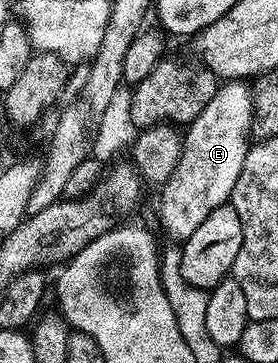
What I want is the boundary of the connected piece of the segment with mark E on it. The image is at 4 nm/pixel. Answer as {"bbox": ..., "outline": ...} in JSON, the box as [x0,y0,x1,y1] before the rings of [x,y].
{"bbox":[159,81,255,241],"outline":[[[223,81],[213,93],[213,101],[201,109],[201,113],[186,128],[183,135],[183,152],[181,157],[175,160],[175,172],[170,179],[162,184],[163,196],[159,199],[159,219],[163,222],[165,230],[171,234],[175,241],[188,239],[213,213],[213,209],[224,206],[230,200],[233,193],[233,185],[237,185],[237,173],[241,173],[241,165],[245,165],[249,138],[255,122],[255,97],[252,88],[243,81]]]}

